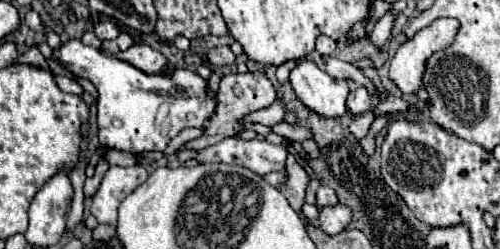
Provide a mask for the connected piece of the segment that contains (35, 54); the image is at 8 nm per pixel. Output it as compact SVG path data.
M31 46L27 52L23 52L19 58L17 58L19 64L31 64L35 68L43 68L43 70L49 70L49 64L47 60L43 58L43 54L39 52L37 46Z

